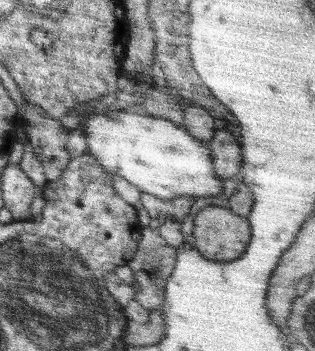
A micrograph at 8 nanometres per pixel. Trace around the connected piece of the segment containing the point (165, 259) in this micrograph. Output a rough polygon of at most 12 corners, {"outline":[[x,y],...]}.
{"outline":[[143,228],[127,265],[144,309],[162,305],[179,246]]}

